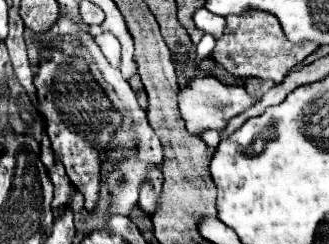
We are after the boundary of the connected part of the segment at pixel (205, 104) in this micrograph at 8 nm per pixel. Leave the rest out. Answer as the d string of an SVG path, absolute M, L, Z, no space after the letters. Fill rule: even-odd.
M197 76L185 82L181 82L179 78L179 96L177 96L179 112L181 112L181 118L185 120L187 132L195 136L201 136L205 130L223 130L233 116L253 106L253 102L255 102L255 96L249 94L245 88L227 86L213 76Z

